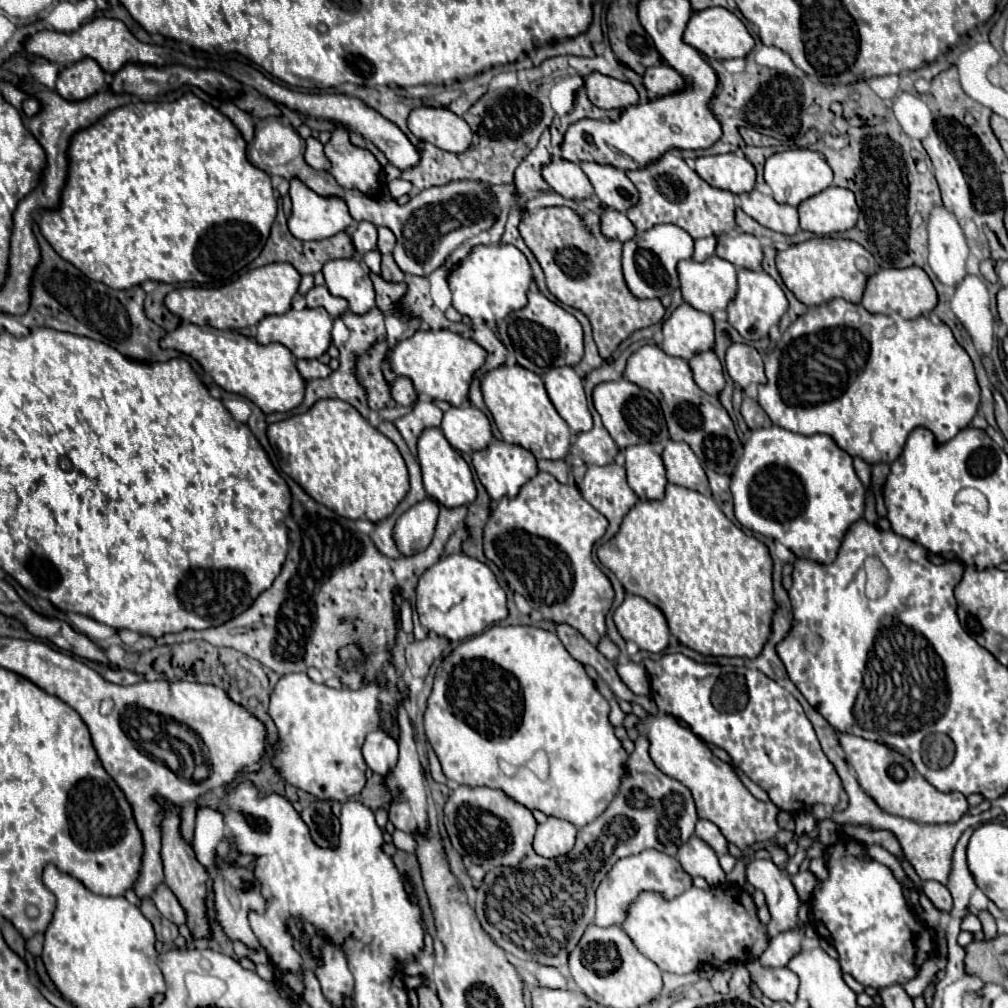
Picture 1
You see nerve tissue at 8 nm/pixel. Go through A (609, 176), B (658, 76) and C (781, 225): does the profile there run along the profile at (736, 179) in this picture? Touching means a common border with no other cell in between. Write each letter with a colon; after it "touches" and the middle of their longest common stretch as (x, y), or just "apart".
A: apart
B: apart
C: touches (745, 191)

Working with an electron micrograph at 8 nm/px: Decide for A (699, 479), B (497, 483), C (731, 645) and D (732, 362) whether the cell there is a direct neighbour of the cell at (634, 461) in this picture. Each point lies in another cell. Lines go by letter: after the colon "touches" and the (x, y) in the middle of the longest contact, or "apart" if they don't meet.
A: touches (663, 463)
B: apart
C: touches (656, 498)
D: apart

